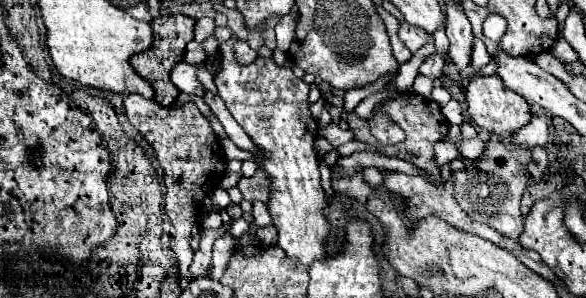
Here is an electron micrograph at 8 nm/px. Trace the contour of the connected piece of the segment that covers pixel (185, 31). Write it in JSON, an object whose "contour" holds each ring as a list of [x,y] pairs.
{"contour":[[[160,16],[152,22],[152,28],[154,28],[154,44],[150,50],[146,52],[140,52],[136,56],[132,56],[132,68],[144,78],[150,82],[150,86],[154,88],[156,96],[154,100],[160,104],[160,106],[172,106],[178,98],[178,88],[170,82],[170,72],[172,68],[176,66],[176,62],[180,62],[184,58],[184,50],[186,50],[186,44],[194,38],[194,24],[196,20],[190,18],[190,16]]]}

